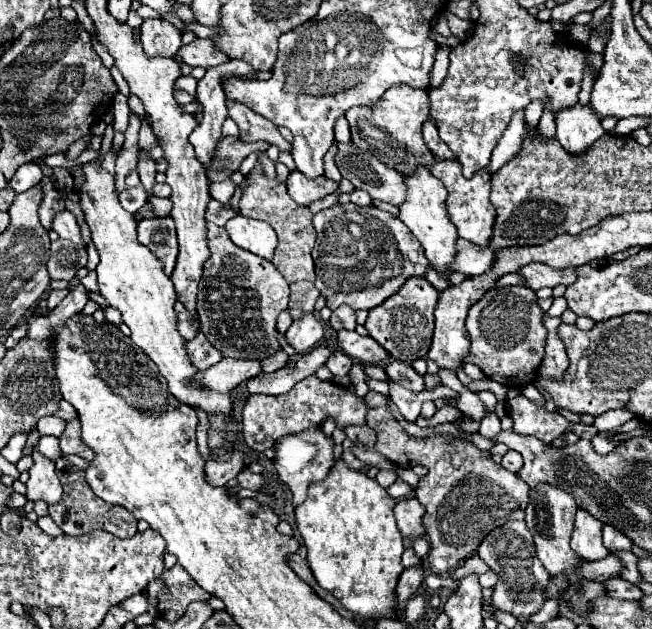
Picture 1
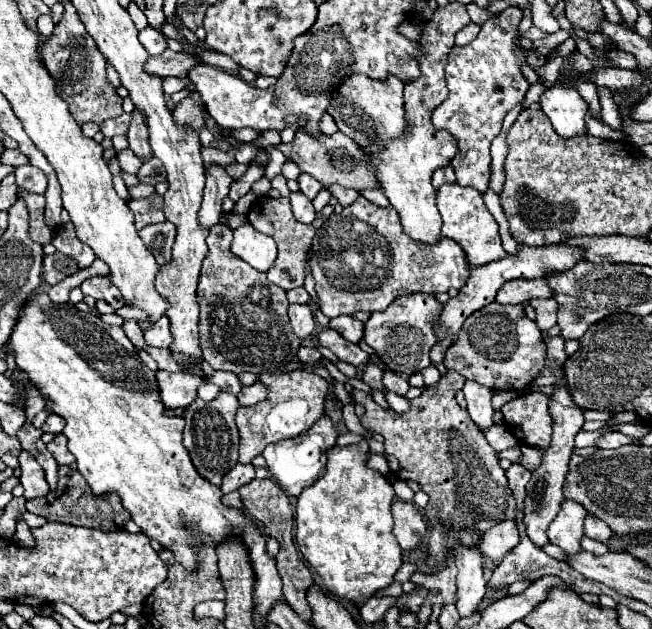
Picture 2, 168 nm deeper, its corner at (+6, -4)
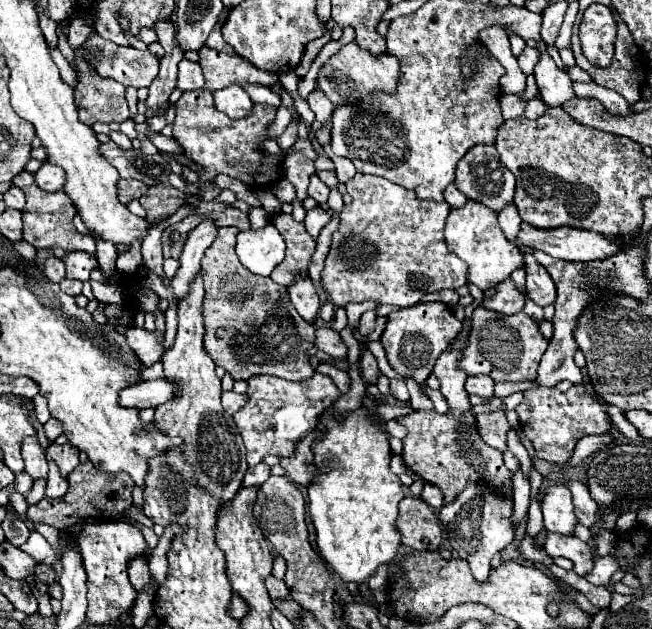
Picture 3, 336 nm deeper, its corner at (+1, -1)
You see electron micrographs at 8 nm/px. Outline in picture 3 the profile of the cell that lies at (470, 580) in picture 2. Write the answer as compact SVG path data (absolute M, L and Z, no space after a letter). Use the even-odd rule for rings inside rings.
M469 482L467 488L447 506L439 510L439 520L449 532L449 544L451 548L469 562L469 568L475 576L475 580L485 582L489 576L489 562L493 554L501 552L515 536L515 526L511 520L513 514L513 498L501 496L495 488L489 488L485 484Z

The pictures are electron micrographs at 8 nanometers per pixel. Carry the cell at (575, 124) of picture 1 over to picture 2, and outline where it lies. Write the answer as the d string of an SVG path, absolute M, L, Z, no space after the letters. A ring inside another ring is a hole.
M554 85L548 87L540 95L540 107L552 121L554 131L564 137L586 135L586 113L588 103L580 97L580 93L570 85Z

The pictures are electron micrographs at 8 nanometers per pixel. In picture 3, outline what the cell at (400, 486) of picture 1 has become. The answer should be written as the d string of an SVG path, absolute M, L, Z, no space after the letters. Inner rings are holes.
M425 484L425 486L423 486L421 500L425 500L425 502L427 502L431 508L435 508L435 510L439 510L441 506L445 506L445 500L443 500L441 490L439 490L437 486L433 486L433 484Z

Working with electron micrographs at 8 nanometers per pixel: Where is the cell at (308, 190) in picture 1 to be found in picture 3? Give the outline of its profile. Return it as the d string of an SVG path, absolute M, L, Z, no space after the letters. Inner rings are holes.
M319 206L307 212L305 228L307 228L307 232L311 234L311 238L313 238L313 240L317 240L317 238L319 238L319 232L323 230L323 226L325 226L329 220L331 220L331 214L329 214L329 212L325 212L325 210L323 210L323 208L319 208Z

